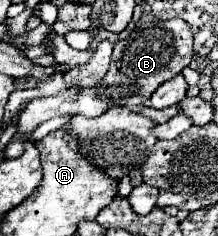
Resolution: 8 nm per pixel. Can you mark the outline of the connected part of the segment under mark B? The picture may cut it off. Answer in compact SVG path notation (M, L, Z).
M145 19L135 25L131 35L123 41L115 43L111 65L103 79L93 87L69 87L65 91L59 91L55 95L37 97L27 103L25 111L19 117L17 133L27 135L37 125L41 125L47 119L59 117L59 115L85 115L85 117L97 117L105 113L109 107L139 107L155 93L155 89L179 75L193 59L193 33L189 25L181 19Z

